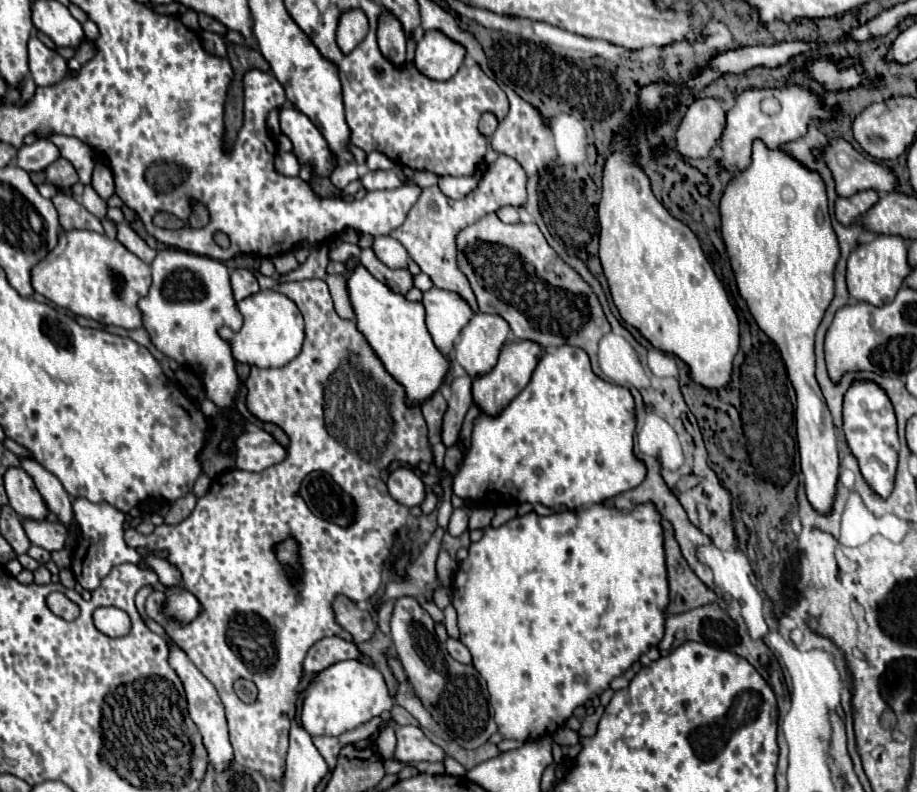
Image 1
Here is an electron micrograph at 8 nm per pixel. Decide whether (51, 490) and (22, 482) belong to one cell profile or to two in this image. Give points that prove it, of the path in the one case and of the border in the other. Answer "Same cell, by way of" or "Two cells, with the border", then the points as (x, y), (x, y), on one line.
Two cells, with the border (20, 465), (32, 476), (35, 486), (38, 488), (49, 512)

